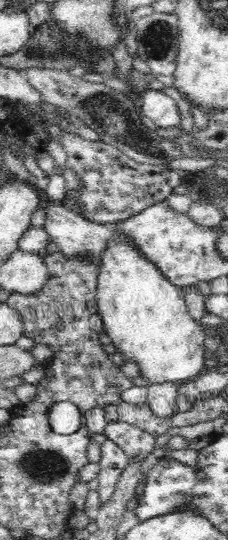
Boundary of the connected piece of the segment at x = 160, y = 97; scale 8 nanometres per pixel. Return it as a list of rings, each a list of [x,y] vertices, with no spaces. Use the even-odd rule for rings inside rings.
[[[147,89],[143,94],[143,115],[149,117],[155,126],[175,128],[180,125],[181,116],[175,100],[160,90]]]

